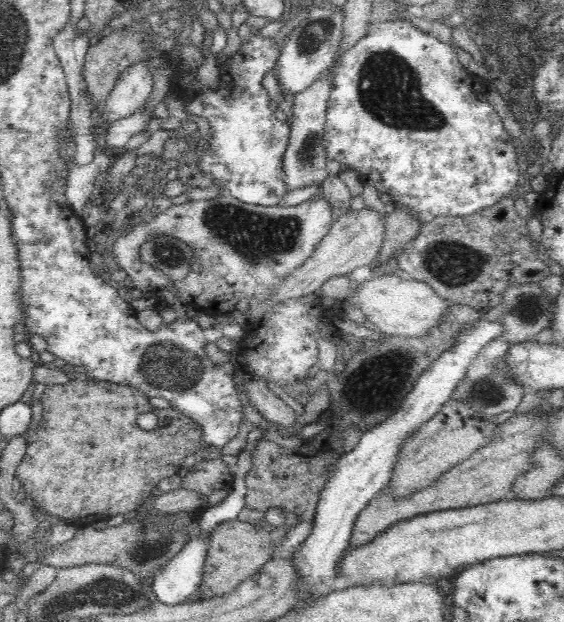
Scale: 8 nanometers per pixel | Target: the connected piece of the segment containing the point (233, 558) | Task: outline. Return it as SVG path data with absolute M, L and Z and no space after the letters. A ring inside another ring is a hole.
M286 513L286 522L280 528L274 528L263 520L252 524L234 519L220 524L209 536L210 548L202 584L197 591L198 601L231 594L244 580L257 574L272 559L274 544L284 540L288 529L299 523L301 520L297 514Z

